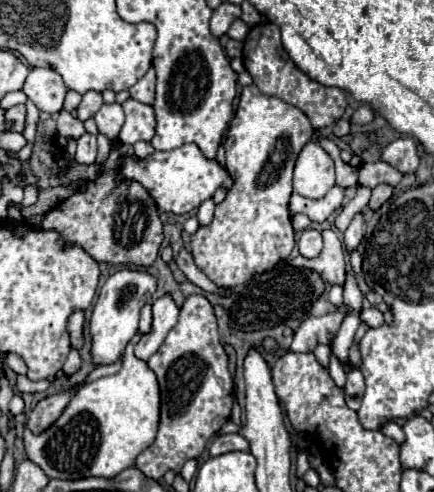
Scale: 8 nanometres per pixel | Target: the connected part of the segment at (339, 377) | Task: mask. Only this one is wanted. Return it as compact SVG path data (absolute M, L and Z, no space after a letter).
M331 356L331 364L329 364L329 374L331 374L331 378L335 380L335 384L337 384L339 388L343 388L343 386L345 386L347 374L343 372L343 368L341 368L341 364L339 364L339 360L337 360L335 356Z

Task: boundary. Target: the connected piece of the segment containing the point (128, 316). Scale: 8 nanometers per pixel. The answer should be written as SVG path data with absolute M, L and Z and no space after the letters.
M123 268L105 280L105 284L101 286L99 298L93 306L91 324L89 324L89 332L93 340L91 354L97 364L111 364L123 354L129 340L137 334L139 312L153 298L155 290L157 290L157 278L147 274L145 270Z

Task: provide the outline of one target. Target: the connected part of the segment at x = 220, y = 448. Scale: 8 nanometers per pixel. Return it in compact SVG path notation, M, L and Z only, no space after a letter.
M223 434L223 436L217 436L213 440L211 448L209 448L211 456L219 456L219 454L225 454L225 452L233 452L233 450L247 452L249 442L241 434Z

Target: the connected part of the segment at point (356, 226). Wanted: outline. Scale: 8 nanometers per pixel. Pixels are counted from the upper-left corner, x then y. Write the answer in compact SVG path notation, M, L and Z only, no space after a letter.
M355 214L355 218L353 218L353 222L349 224L349 228L345 230L345 246L347 246L347 250L349 252L353 252L357 246L359 246L359 242L361 242L361 238L363 238L363 232L365 232L365 220L363 220L363 214Z

